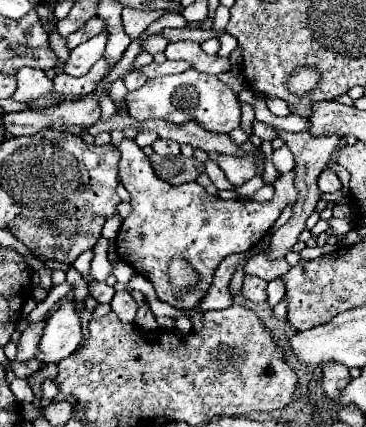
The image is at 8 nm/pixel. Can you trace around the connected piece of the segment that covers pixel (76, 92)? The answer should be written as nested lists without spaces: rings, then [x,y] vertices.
[[[101,58],[83,78],[71,78],[67,74],[59,74],[55,80],[53,80],[53,94],[59,94],[59,96],[85,96],[85,94],[91,94],[95,90],[95,86],[99,84],[99,80],[105,78],[109,70],[109,62],[107,58]]]

